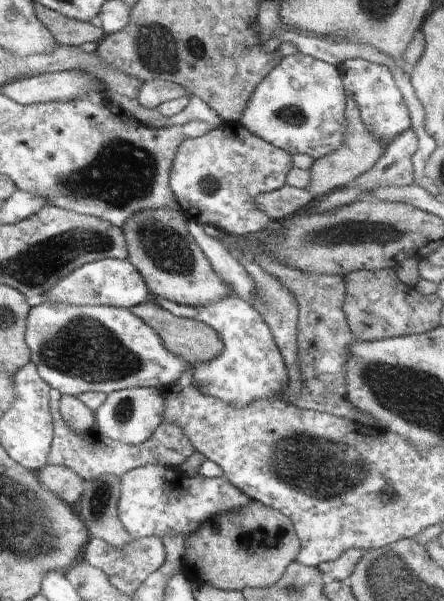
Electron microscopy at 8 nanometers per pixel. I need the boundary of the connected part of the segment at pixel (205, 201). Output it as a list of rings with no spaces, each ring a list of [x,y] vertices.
[[[223,122],[209,133],[181,143],[169,184],[188,220],[213,225],[224,234],[246,236],[271,227],[273,221],[255,205],[257,195],[281,189],[293,167],[289,151],[261,141],[241,124]]]

